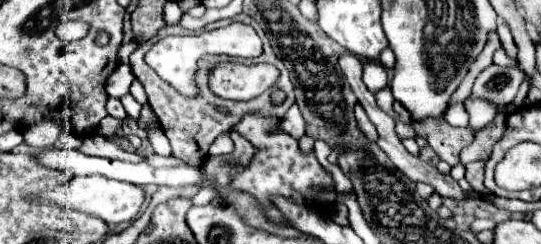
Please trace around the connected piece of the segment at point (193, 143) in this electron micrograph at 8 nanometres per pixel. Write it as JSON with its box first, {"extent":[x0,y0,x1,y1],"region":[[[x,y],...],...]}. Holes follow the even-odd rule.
{"extent":[129,21,295,167],"region":[[[253,21],[253,27],[255,27],[255,31],[261,35],[261,39],[263,39],[263,55],[254,60],[226,55],[201,58],[198,62],[199,69],[197,70],[195,77],[200,94],[193,98],[181,95],[177,89],[171,89],[171,85],[169,85],[167,81],[163,81],[163,79],[161,79],[161,77],[159,77],[159,75],[145,63],[143,57],[145,57],[145,53],[149,51],[151,43],[145,43],[145,47],[137,47],[137,49],[133,51],[133,55],[129,57],[131,73],[143,83],[145,93],[147,93],[147,97],[149,97],[149,105],[153,107],[155,115],[159,117],[159,123],[161,123],[161,127],[163,127],[163,133],[167,135],[171,147],[173,147],[173,155],[179,157],[179,159],[183,159],[183,161],[187,161],[187,163],[193,165],[193,167],[201,167],[201,165],[203,165],[201,161],[207,157],[207,149],[209,149],[209,145],[217,139],[217,135],[231,131],[233,125],[239,123],[247,113],[251,113],[251,111],[257,113],[257,111],[259,111],[261,117],[267,117],[267,119],[273,119],[273,117],[275,117],[275,119],[281,119],[281,117],[287,113],[287,109],[295,103],[295,93],[293,93],[293,83],[291,83],[291,79],[289,79],[289,71],[285,69],[285,65],[283,65],[283,63],[277,59],[277,55],[273,53],[269,41],[265,39],[265,31],[263,31],[255,21]],[[225,61],[234,61],[245,65],[256,64],[258,62],[271,63],[271,65],[275,65],[275,67],[279,69],[279,79],[277,79],[276,84],[270,88],[267,93],[263,93],[263,95],[259,95],[247,102],[219,99],[217,95],[213,95],[213,92],[208,87],[208,72],[212,67],[219,64],[219,62]],[[273,89],[283,89],[283,91],[287,93],[285,103],[279,105],[279,107],[273,107],[273,105],[269,103],[269,97],[271,97]],[[217,107],[227,107],[227,109],[229,109],[229,115],[219,113]]]}

